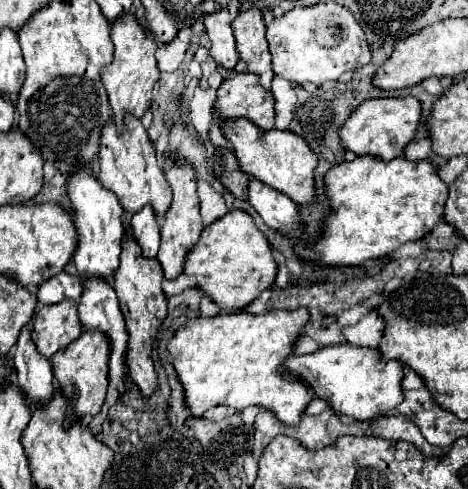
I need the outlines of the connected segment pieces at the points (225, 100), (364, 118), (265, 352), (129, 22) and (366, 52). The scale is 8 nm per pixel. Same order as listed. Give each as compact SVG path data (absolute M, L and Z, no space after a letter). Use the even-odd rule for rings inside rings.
M236 73L222 81L218 89L218 99L214 103L214 119L234 119L234 117L248 117L262 129L274 129L274 95L260 85L258 75L254 73Z
M382 97L360 103L346 123L340 127L340 145L344 151L352 151L356 157L370 155L382 161L392 161L402 155L404 147L414 139L420 123L420 101L414 97Z
M268 311L264 315L250 313L230 313L218 317L196 317L180 325L174 337L168 341L166 349L170 361L176 369L176 375L184 387L184 403L192 417L202 417L206 409L216 405L226 405L234 411L242 411L248 405L260 405L276 415L286 425L300 423L304 407L312 399L312 389L300 383L298 379L286 375L282 371L282 361L292 353L292 343L300 335L300 327L304 327L304 319L308 319L308 311Z
M128 13L112 23L112 41L114 41L114 59L110 65L102 69L102 83L108 91L108 101L114 111L114 121L118 129L122 129L124 111L132 113L134 117L142 117L144 111L152 103L152 87L160 77L156 67L156 41L146 33L146 29L136 21L136 15Z
M318 3L310 7L294 7L280 19L266 25L266 39L272 55L272 69L276 75L302 85L306 81L320 85L324 81L336 81L342 73L354 71L370 63L372 53L362 27L354 15L338 3Z

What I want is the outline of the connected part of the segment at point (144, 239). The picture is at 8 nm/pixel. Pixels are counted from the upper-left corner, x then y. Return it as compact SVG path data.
M146 205L134 213L134 217L130 221L130 229L132 229L138 245L142 247L142 255L156 257L156 253L160 249L160 225L158 225L158 217L156 217L152 205Z

